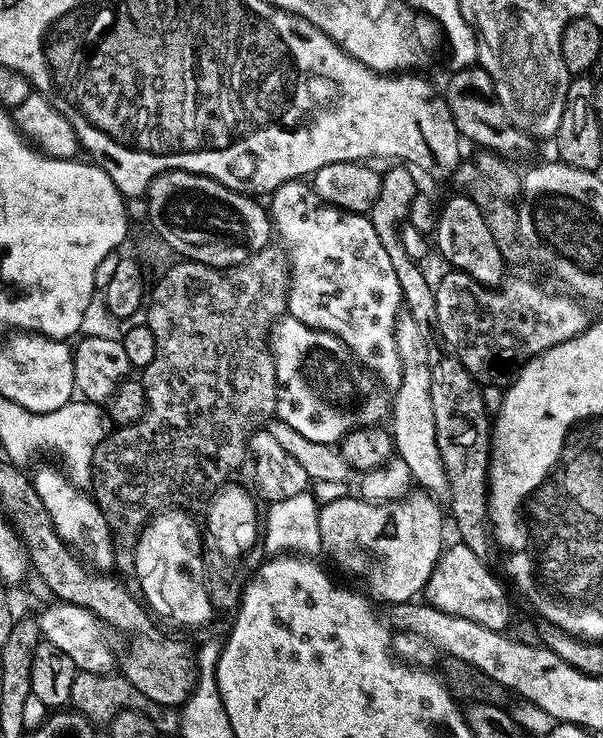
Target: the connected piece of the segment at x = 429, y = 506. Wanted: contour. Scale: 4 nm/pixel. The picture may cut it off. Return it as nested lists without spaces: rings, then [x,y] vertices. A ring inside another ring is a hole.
[[[355,495],[340,496],[329,504],[319,505],[321,549],[325,553],[328,551],[329,558],[342,571],[357,576],[365,584],[367,595],[381,605],[395,606],[415,601],[428,584],[446,544],[439,508],[429,495],[416,495],[391,505],[371,504]]]

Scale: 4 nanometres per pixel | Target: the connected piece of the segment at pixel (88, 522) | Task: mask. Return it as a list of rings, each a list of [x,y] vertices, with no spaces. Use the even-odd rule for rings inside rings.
[[[44,464],[37,472],[31,473],[34,490],[38,490],[38,498],[46,506],[46,514],[50,514],[50,522],[54,522],[54,530],[62,542],[72,547],[89,565],[97,569],[107,569],[112,559],[113,529],[106,522],[102,510],[85,489],[79,488],[71,481],[63,467],[55,468],[52,464]]]

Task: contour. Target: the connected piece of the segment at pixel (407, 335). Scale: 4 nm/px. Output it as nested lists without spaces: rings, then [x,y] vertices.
[[[408,314],[396,319],[396,345],[398,358],[402,358],[402,382],[390,396],[390,431],[395,455],[410,466],[410,474],[425,493],[447,493],[448,479],[442,466],[442,458],[436,441],[434,426],[434,402],[430,402],[430,378],[432,369],[428,360],[428,348],[424,345],[424,336],[415,320]]]

